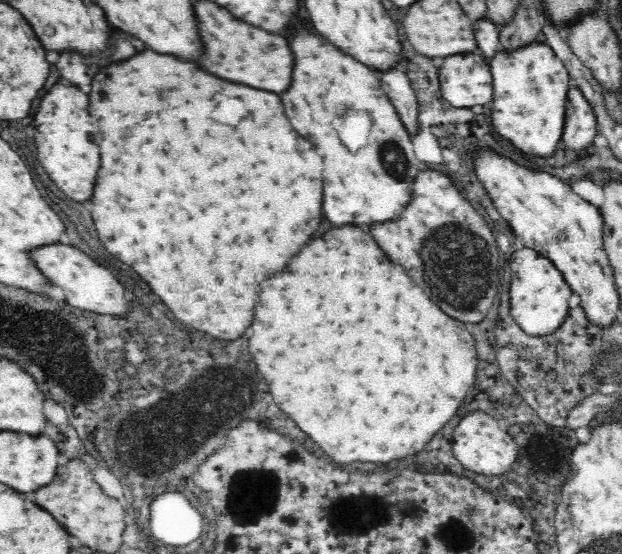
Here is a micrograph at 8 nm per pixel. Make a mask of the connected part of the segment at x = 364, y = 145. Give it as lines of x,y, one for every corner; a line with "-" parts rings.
301,22
293,30
287,30
289,48
293,52
293,84
287,88
281,98
285,104
285,112
293,124
293,128
303,134
323,156
323,212
331,220
331,224
361,224
367,226
373,220
389,220
401,212
408,203
409,188
413,176
419,169
429,168
429,164
417,160
411,152
411,136
401,121
397,109
379,84
377,70
367,68
357,62
353,56
345,54
335,43
325,40
321,34
313,32
309,24

